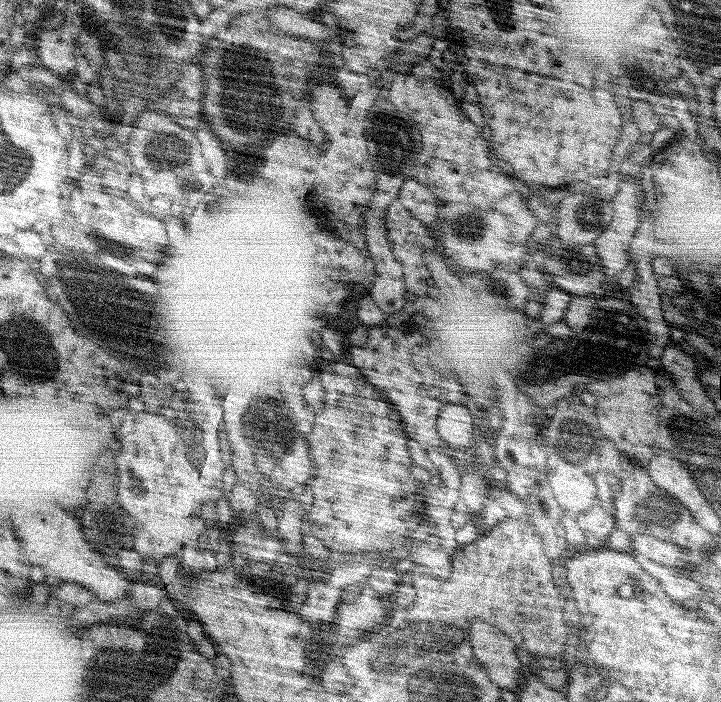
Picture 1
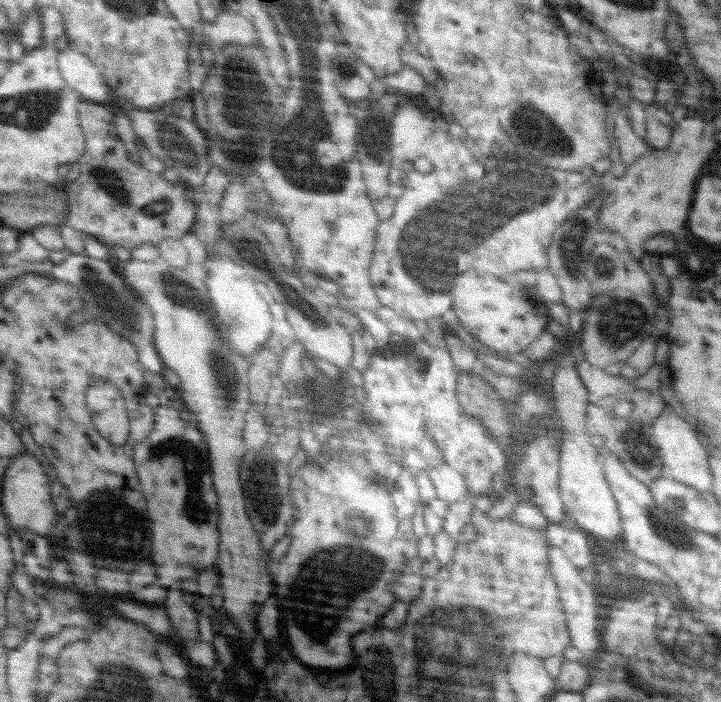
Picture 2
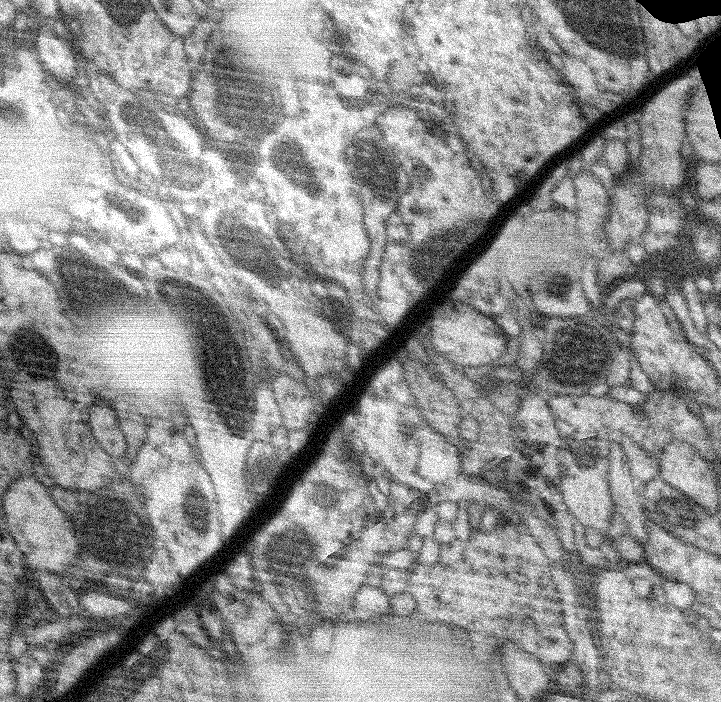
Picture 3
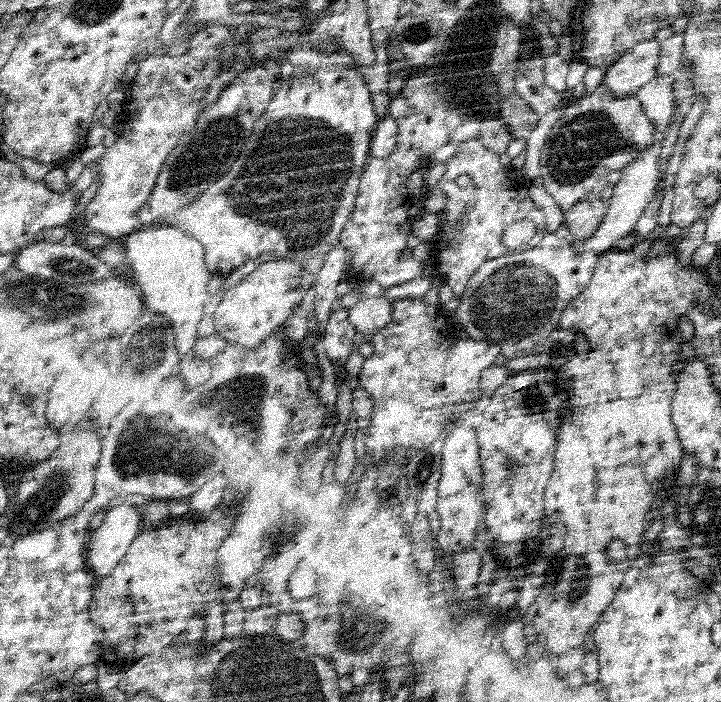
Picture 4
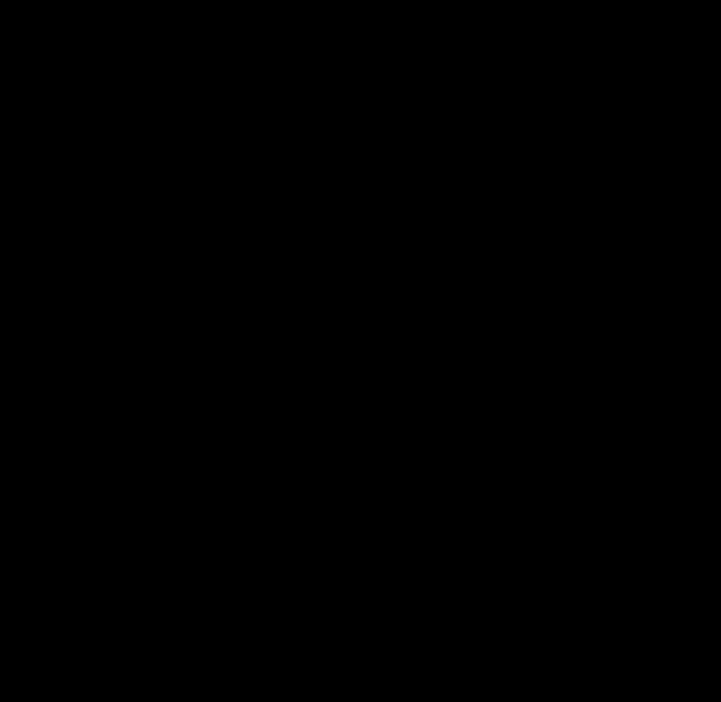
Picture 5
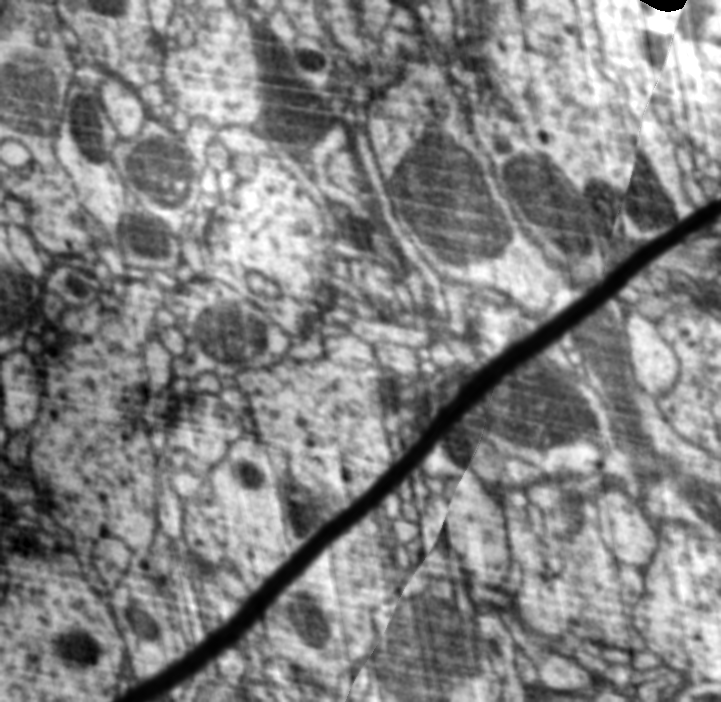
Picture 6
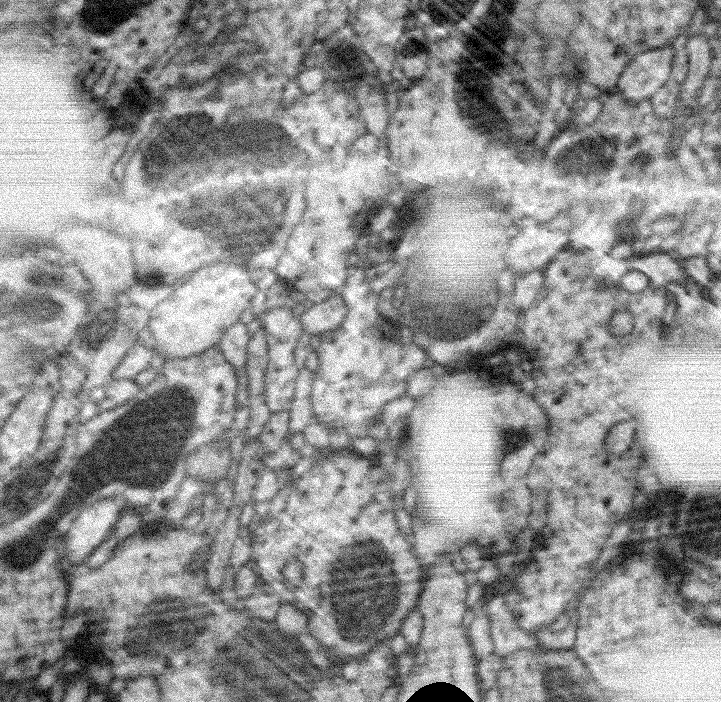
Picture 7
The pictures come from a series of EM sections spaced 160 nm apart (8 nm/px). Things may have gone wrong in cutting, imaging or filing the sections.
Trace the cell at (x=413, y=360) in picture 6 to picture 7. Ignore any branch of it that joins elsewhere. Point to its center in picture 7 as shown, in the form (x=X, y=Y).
(x=329, y=314)

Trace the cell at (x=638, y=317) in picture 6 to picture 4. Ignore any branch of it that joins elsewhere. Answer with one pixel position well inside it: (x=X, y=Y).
(x=71, y=393)

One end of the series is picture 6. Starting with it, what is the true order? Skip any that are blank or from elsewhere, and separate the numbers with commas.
6, 4, 7, 2, 3, 1

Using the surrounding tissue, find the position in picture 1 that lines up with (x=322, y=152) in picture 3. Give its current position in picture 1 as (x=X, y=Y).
(x=322, y=150)

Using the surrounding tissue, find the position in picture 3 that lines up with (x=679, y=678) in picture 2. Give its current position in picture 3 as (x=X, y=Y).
(x=691, y=686)

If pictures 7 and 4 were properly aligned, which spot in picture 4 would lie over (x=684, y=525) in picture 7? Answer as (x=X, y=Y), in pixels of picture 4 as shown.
(x=708, y=547)

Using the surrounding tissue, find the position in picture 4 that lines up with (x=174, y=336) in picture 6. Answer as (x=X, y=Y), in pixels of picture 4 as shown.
(x=569, y=304)

